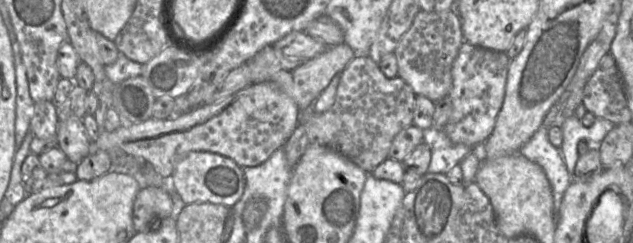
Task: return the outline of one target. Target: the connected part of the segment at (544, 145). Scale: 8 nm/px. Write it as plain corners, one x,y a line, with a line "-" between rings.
541,125
518,152
543,169
552,188
553,220
557,226
561,202
570,184
570,174
561,156
560,148
556,148
550,143
548,128

